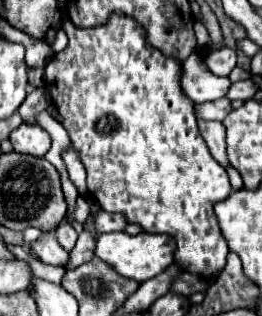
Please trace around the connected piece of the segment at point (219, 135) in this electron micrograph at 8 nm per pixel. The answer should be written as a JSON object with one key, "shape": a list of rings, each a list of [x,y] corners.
{"shape":[[[197,121],[197,123],[199,123],[199,131],[201,131],[203,139],[207,141],[211,155],[223,167],[227,167],[229,159],[227,159],[227,153],[225,153],[225,125],[219,123],[219,121]]]}

